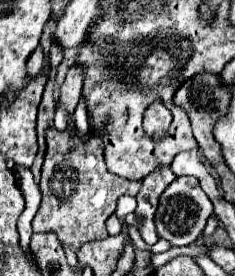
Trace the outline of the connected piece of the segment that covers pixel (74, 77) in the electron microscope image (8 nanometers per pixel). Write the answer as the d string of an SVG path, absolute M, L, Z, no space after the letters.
M70 66L66 80L60 88L60 104L56 108L56 118L54 118L54 128L66 128L66 118L70 112L74 112L78 100L80 100L80 84L82 84L82 68L80 66Z

